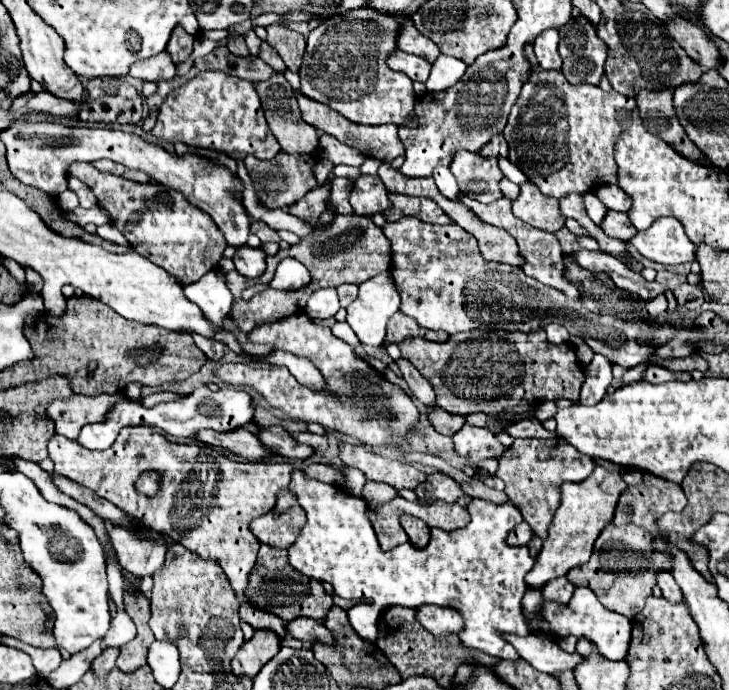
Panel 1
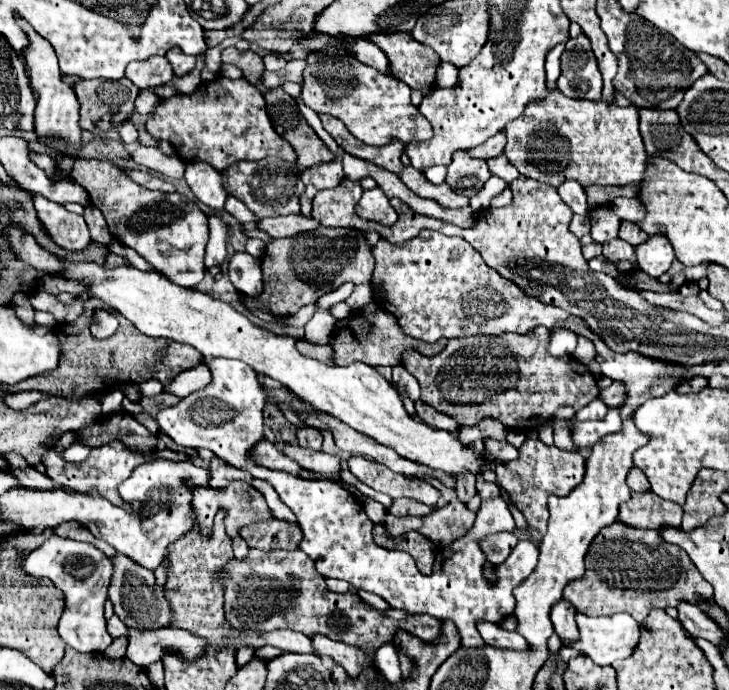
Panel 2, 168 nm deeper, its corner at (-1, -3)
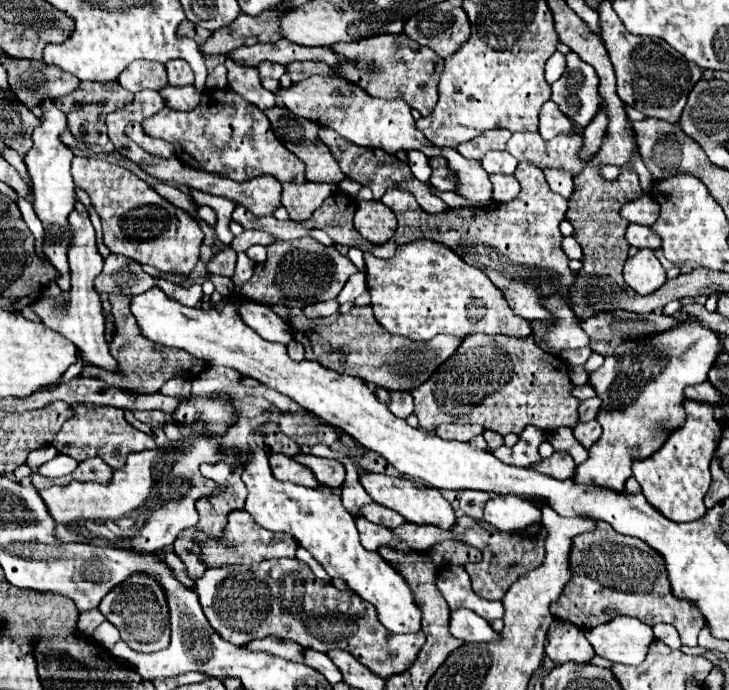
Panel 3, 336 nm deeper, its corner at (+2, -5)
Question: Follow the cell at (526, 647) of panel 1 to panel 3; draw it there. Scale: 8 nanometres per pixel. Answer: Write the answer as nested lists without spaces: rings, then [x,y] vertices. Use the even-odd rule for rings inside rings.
[[[468,609],[450,611],[450,633],[464,643],[486,643],[500,639],[500,635],[488,625],[488,621],[480,619],[474,611]]]

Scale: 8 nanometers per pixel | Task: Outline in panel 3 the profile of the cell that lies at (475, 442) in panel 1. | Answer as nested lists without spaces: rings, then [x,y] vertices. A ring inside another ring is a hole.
[[[526,427],[520,433],[520,439],[514,447],[502,445],[492,453],[494,453],[494,457],[498,457],[500,461],[504,461],[508,465],[530,469],[532,465],[540,463],[540,459],[542,459],[540,453],[538,453],[538,447],[540,447],[542,441],[546,441],[546,433],[542,433],[536,427]]]

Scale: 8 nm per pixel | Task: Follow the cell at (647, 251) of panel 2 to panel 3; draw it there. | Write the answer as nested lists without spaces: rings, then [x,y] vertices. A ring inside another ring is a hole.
[[[640,249],[624,263],[624,281],[638,295],[650,295],[666,283],[666,269],[656,259],[654,251]]]

